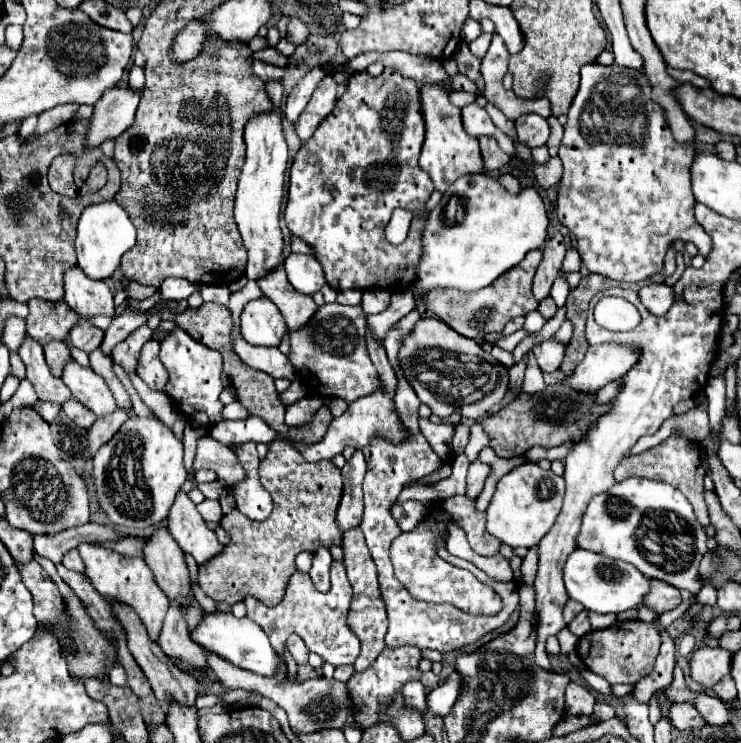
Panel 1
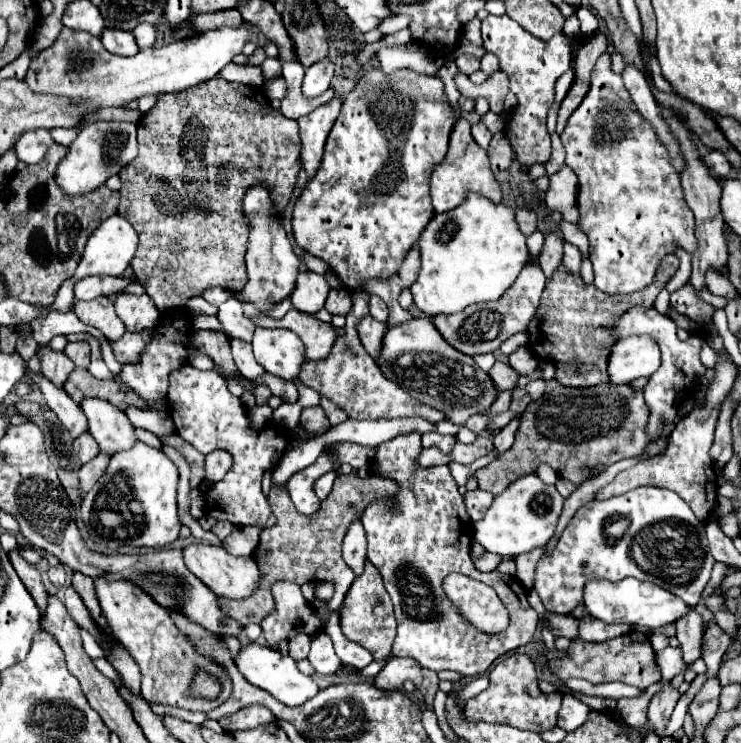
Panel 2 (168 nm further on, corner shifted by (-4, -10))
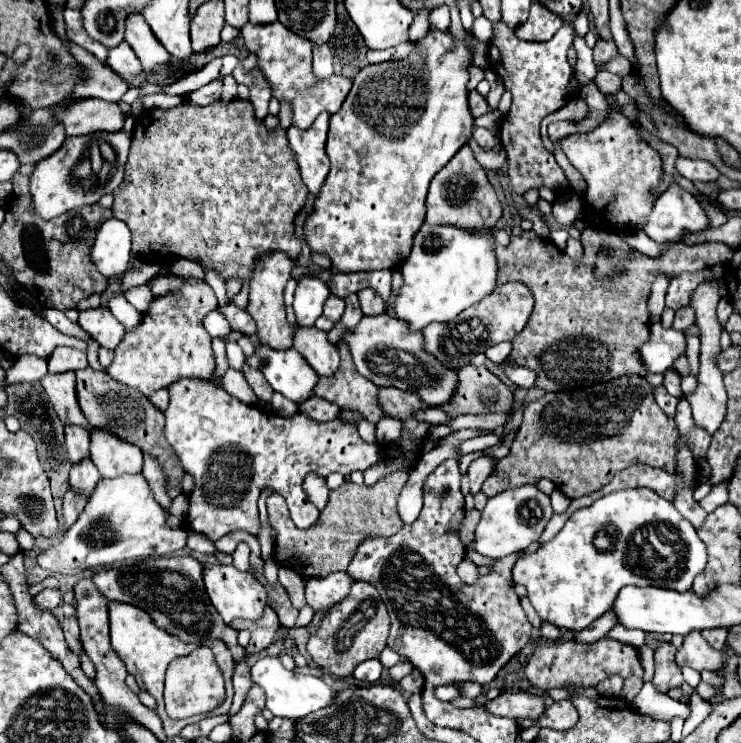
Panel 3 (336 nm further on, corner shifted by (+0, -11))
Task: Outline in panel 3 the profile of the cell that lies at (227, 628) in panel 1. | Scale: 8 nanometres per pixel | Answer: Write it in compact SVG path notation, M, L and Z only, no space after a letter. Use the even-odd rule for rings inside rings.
M265 656L265 658L257 660L255 666L251 666L251 682L263 688L263 692L267 696L267 708L271 710L273 716L291 718L291 720L303 718L319 708L325 708L335 698L335 690L329 688L321 678L285 670L279 656Z

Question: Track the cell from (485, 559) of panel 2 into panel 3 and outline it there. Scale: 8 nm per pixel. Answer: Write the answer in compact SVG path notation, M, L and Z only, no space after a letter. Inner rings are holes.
M463 560L461 564L459 564L459 578L465 582L465 584L473 584L481 574L479 574L479 566L477 564L473 564L471 560Z

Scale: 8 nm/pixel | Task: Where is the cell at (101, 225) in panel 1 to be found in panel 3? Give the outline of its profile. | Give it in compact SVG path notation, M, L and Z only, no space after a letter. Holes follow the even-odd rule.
M109 218L97 232L97 240L91 248L91 260L95 268L105 276L121 276L127 270L131 256L131 232L123 220Z

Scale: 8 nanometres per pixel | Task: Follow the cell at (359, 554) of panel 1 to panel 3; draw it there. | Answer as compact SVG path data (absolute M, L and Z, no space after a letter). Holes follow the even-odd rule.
M355 582L351 592L329 612L319 626L319 632L309 638L307 650L313 660L335 676L349 676L353 668L369 658L377 658L387 646L389 636L389 612L379 592L369 582Z

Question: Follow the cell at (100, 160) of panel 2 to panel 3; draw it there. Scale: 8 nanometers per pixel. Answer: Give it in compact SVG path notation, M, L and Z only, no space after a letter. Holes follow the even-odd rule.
M125 130L95 132L95 134L87 134L87 136L67 138L63 142L63 146L57 152L53 152L53 156L47 156L37 164L37 168L31 176L29 186L31 186L31 196L35 202L35 212L41 218L51 220L77 206L99 202L99 198L103 194L113 192L123 182L129 148L131 148L131 134L127 134ZM85 160L91 162L91 174L81 180L75 180L75 176L73 176L75 168Z

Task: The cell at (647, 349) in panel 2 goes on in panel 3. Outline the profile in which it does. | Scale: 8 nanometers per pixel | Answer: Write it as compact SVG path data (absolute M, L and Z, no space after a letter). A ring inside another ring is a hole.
M653 320L649 338L639 346L639 356L647 372L665 372L681 352L685 352L683 332L667 330L661 320Z

